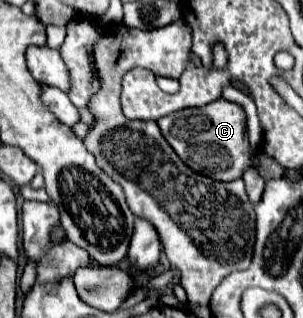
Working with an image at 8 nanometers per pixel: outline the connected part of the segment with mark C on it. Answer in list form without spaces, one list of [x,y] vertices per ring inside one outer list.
[[[215,100],[203,108],[183,108],[179,112],[167,114],[157,120],[163,136],[179,158],[195,172],[209,176],[213,180],[231,182],[243,176],[243,172],[253,164],[253,150],[249,146],[247,116],[245,110],[229,100]]]

